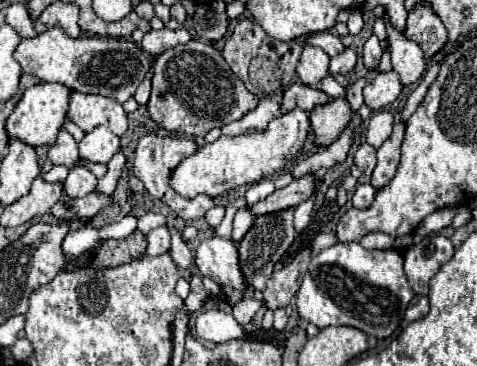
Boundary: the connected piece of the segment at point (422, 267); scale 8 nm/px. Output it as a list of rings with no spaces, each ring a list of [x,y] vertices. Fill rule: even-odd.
[[[431,234],[405,252],[405,274],[415,294],[427,296],[429,280],[437,274],[439,266],[455,254],[453,242],[445,236]]]

